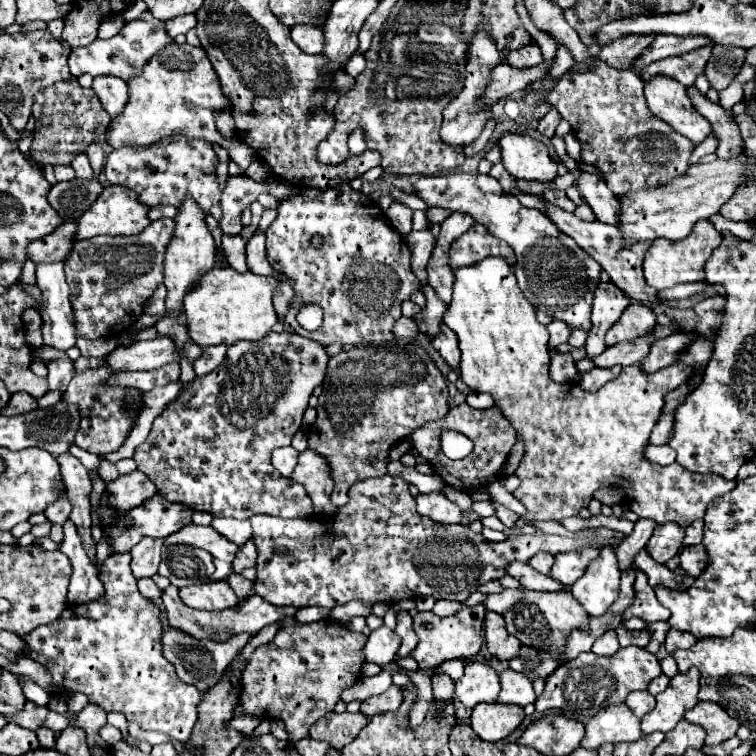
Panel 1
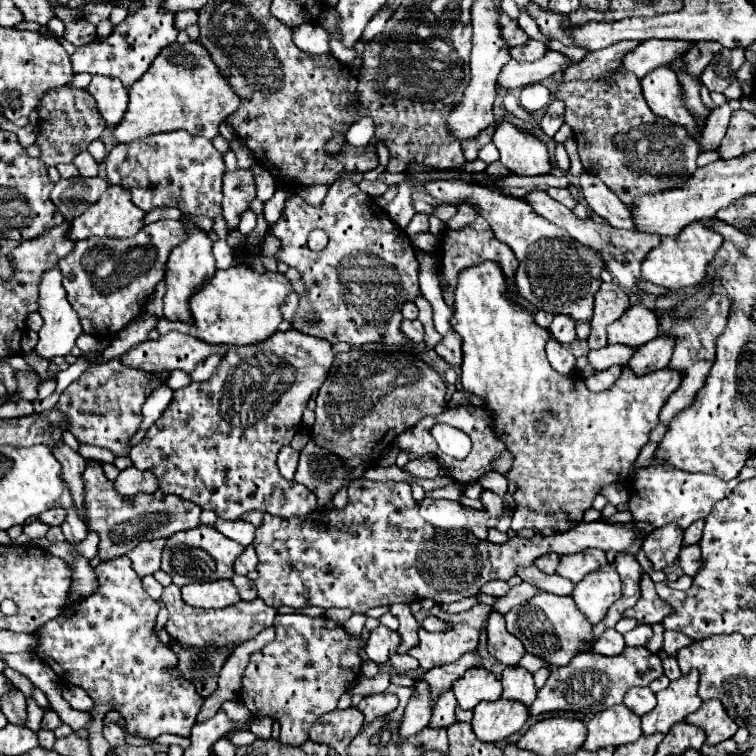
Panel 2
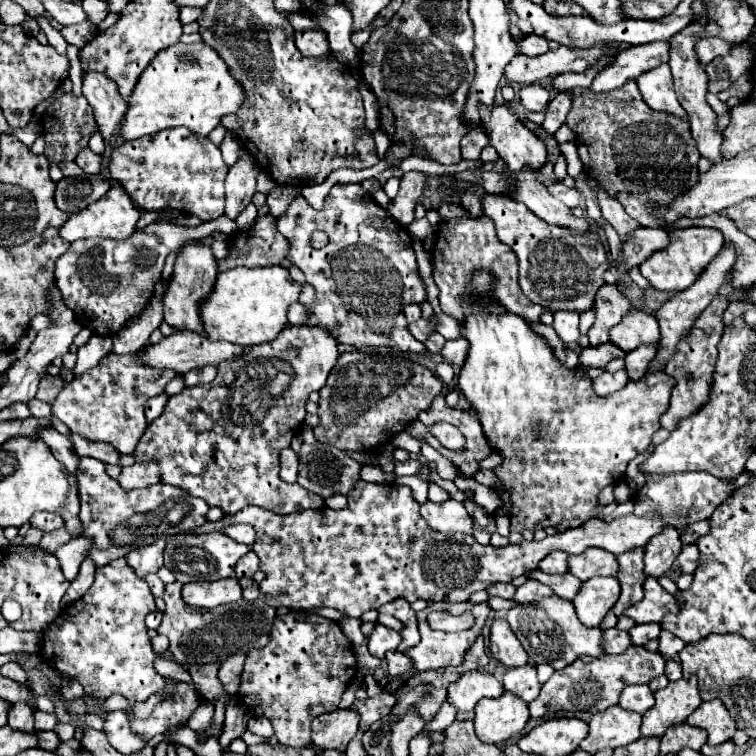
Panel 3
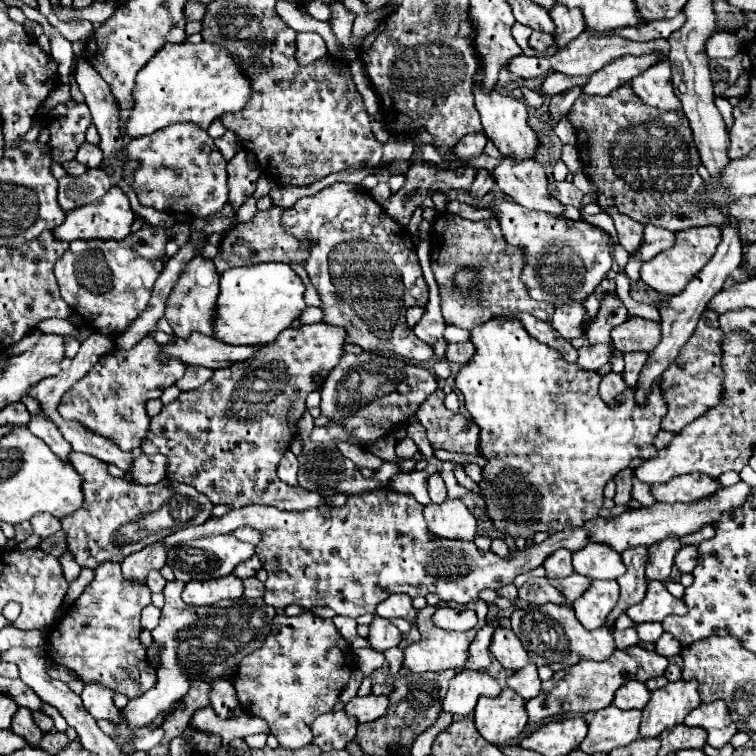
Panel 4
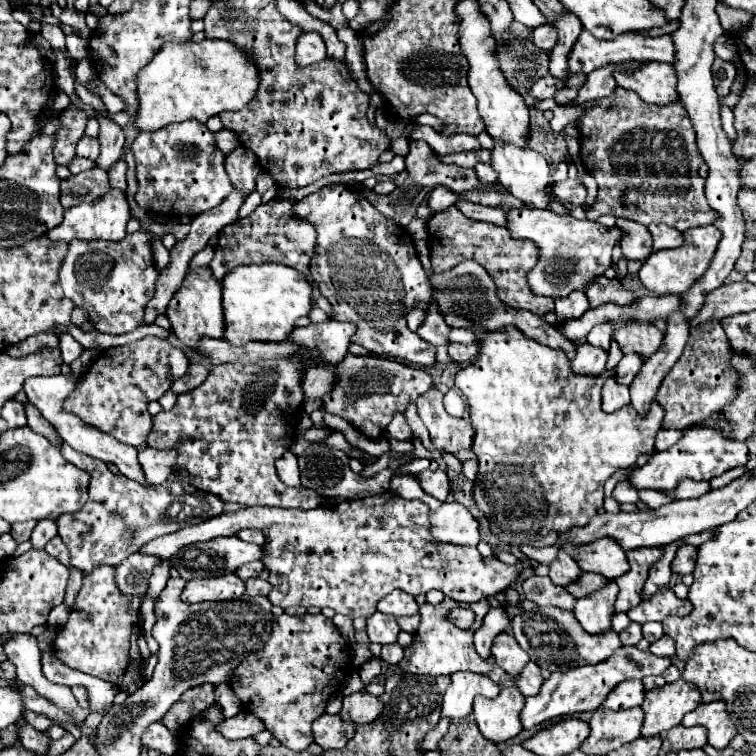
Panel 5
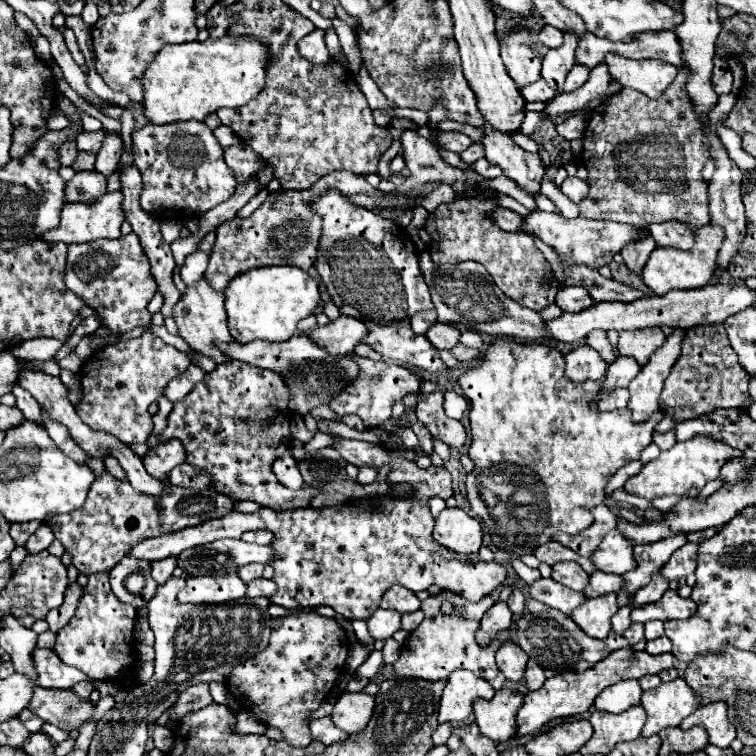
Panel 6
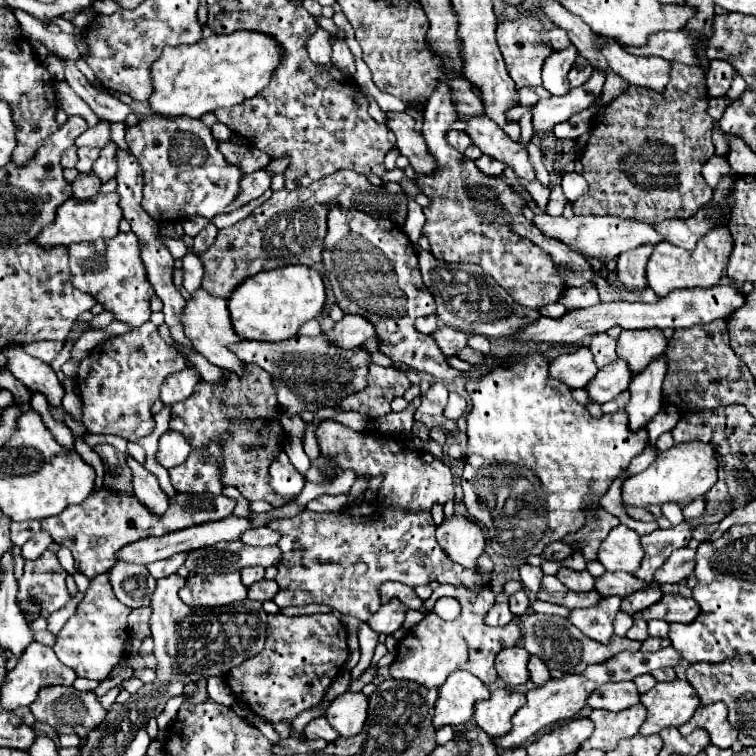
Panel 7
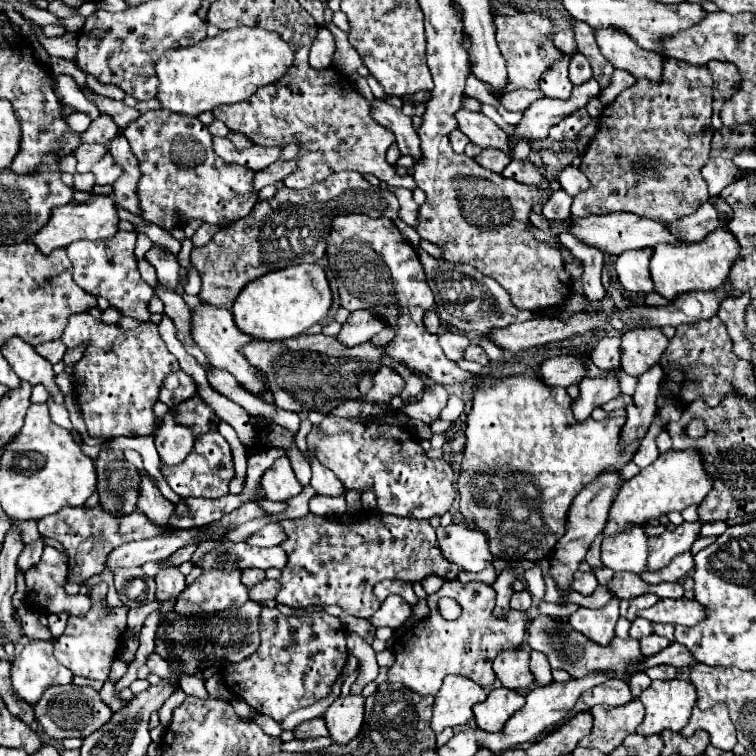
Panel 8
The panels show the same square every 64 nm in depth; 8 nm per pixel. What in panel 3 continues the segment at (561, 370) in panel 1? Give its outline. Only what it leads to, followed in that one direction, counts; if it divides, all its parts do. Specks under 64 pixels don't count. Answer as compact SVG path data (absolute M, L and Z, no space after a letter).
M532 324L532 328L534 328L536 332L540 332L542 336L546 336L546 340L548 340L548 344L550 344L550 348L552 348L552 352L554 352L554 356L556 356L556 360L558 360L560 364L564 364L566 368L576 368L576 364L578 364L578 354L564 346L564 342L558 338L558 334L554 332L552 326Z

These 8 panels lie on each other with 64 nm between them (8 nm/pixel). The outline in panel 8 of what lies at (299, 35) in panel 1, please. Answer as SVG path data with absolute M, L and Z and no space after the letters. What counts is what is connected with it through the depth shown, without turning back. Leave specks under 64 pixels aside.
M322 26L318 30L318 36L312 42L312 48L310 48L310 64L312 64L312 68L316 68L316 70L330 68L332 54L334 54L334 38L332 38L330 30L326 30Z

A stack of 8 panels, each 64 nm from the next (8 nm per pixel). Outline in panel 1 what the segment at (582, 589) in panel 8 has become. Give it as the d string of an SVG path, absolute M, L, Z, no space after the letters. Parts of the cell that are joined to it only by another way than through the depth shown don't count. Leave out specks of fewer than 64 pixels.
M538 552L536 556L532 556L532 558L528 560L528 564L530 564L534 570L538 570L540 574L550 574L550 568L552 568L552 564L554 564L554 556L548 554L548 552Z

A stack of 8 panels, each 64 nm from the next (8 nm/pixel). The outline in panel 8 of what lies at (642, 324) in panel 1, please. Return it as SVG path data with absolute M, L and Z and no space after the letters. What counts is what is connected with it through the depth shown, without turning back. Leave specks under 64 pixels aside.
M634 328L622 334L620 354L622 354L622 370L630 376L640 376L648 368L660 362L662 352L668 346L668 338L660 332L660 328Z

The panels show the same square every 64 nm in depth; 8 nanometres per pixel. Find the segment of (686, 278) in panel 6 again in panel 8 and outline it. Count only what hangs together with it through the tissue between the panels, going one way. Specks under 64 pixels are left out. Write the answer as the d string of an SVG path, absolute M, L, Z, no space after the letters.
M724 228L710 232L696 244L658 244L654 246L654 254L650 258L650 276L654 282L654 290L666 300L672 300L680 292L720 288L728 278L732 260L736 260L736 252L740 252L740 246L736 244L732 232Z

